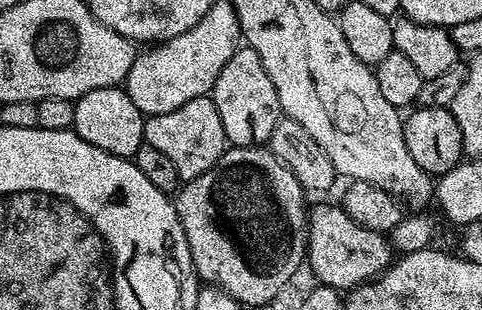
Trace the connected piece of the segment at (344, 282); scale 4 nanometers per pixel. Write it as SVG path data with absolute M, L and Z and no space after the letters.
M340 204L337 205L317 205L308 210L309 232L307 234L307 265L313 268L316 280L323 285L329 285L338 291L348 291L364 285L366 281L384 271L388 265L392 265L395 260L395 250L390 244L386 234L376 233L351 219Z

